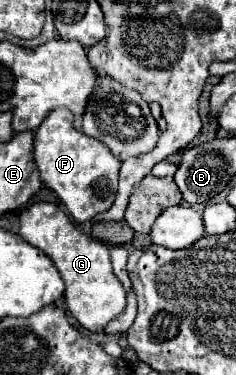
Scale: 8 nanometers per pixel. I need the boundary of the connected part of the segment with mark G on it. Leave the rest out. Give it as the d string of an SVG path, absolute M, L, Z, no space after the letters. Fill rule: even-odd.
M37 202L21 212L19 236L41 248L59 268L65 280L65 302L79 322L89 332L103 332L105 326L125 310L125 288L111 268L111 246L99 238L79 232L69 216L52 203Z

